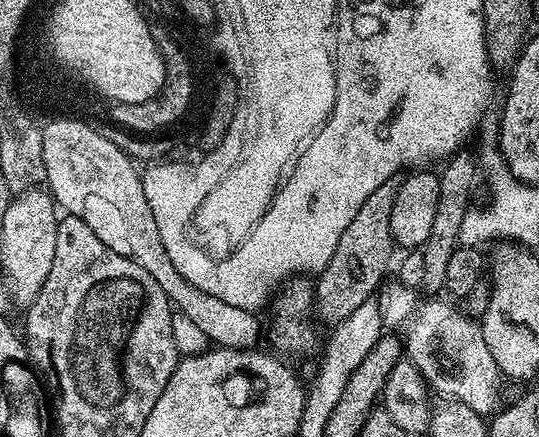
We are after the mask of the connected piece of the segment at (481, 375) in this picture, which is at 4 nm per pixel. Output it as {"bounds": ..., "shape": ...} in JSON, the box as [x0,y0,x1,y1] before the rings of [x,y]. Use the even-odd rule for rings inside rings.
{"bounds":[404,297,502,417],"shape":[[[430,297],[425,304],[416,301],[413,309],[404,313],[405,354],[418,367],[425,381],[443,398],[462,402],[486,417],[499,410],[500,381],[502,374],[490,349],[479,322],[467,312],[460,312],[441,298]]]}

